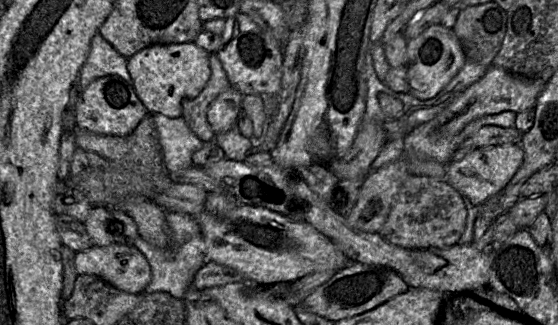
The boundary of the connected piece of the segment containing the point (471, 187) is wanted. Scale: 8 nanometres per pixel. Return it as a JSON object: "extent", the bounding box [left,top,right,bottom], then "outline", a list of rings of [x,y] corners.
{"extent":[445,144,524,206],"outline":[[[502,144],[476,148],[462,158],[450,160],[446,165],[445,181],[462,197],[478,206],[503,189],[523,162],[524,151],[520,144]]]}

